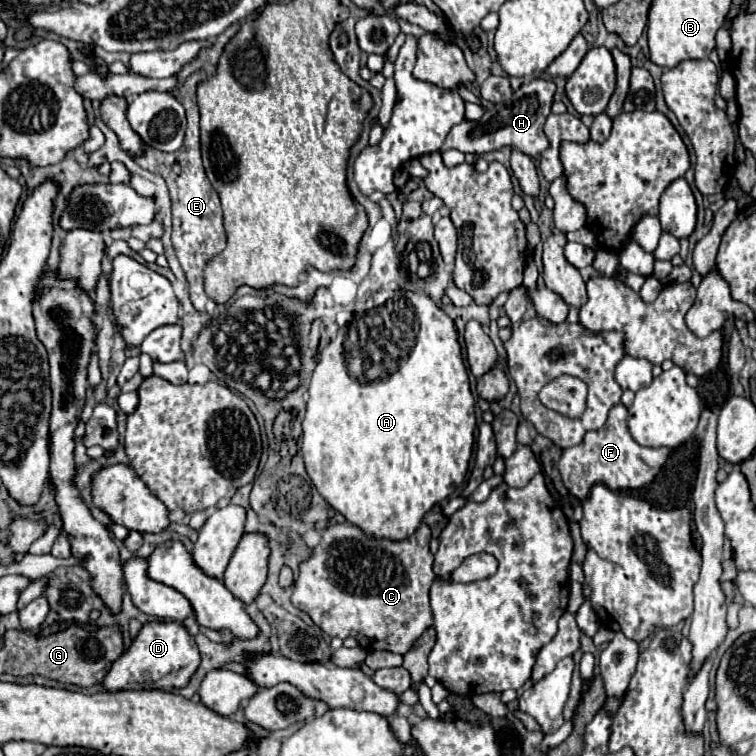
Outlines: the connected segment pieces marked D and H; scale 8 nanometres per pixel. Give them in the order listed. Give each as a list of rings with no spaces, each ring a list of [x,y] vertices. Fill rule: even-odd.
[[[149,621],[141,627],[137,637],[133,639],[131,647],[111,665],[107,677],[103,679],[103,685],[109,691],[119,689],[137,689],[137,687],[153,687],[159,681],[163,681],[167,675],[173,675],[177,685],[185,687],[191,679],[191,675],[199,667],[199,649],[195,639],[189,635],[189,631],[177,623],[177,621]]]
[[[531,79],[529,83],[523,83],[511,97],[509,103],[497,103],[491,109],[485,111],[485,115],[479,121],[463,121],[455,125],[445,139],[441,151],[447,149],[459,149],[463,153],[487,153],[493,149],[499,149],[503,145],[513,145],[521,149],[529,157],[537,157],[543,149],[547,149],[549,141],[543,133],[545,119],[551,113],[553,95],[557,91],[557,85],[551,79]]]

